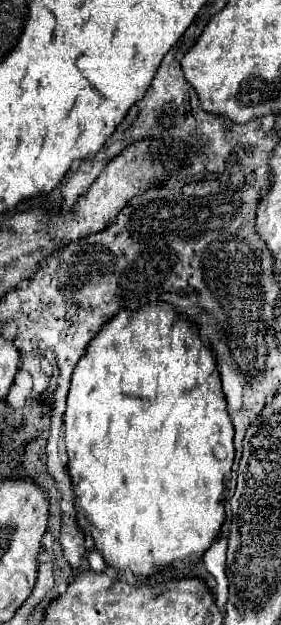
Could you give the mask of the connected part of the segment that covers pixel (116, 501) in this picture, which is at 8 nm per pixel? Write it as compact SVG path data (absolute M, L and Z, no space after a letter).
M155 303L155 305L145 305L131 313L119 311L103 327L103 331L89 343L87 353L77 363L77 369L73 371L73 379L71 379L67 411L65 411L65 443L67 443L67 455L69 455L67 469L73 481L79 529L91 535L95 543L93 545L95 551L99 551L105 563L113 567L115 571L125 573L125 569L131 569L135 577L149 577L157 569L173 565L177 561L197 563L203 557L203 553L215 543L215 539L221 535L221 527L225 523L225 493L227 483L231 479L235 457L233 425L227 413L221 379L219 379L217 365L211 351L199 341L193 325L183 315L173 311L169 305Z

